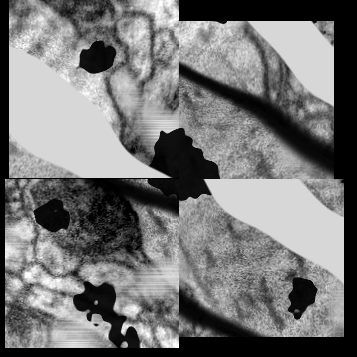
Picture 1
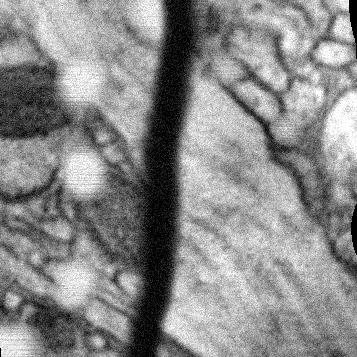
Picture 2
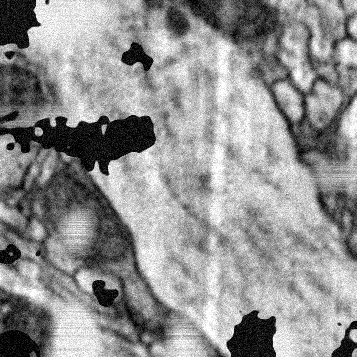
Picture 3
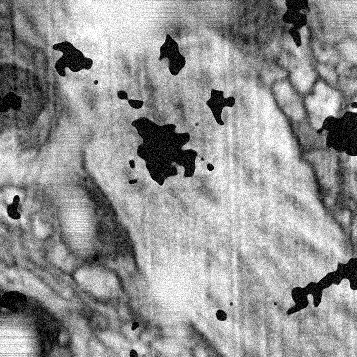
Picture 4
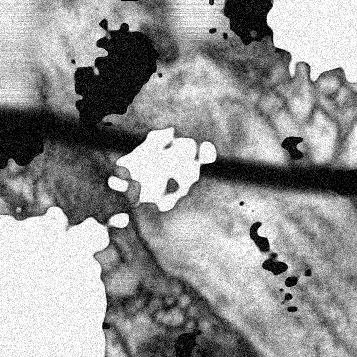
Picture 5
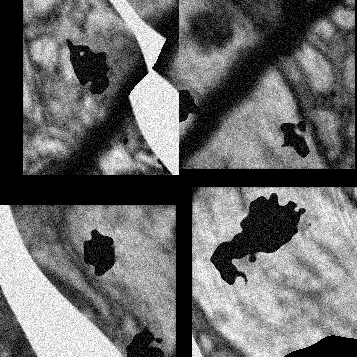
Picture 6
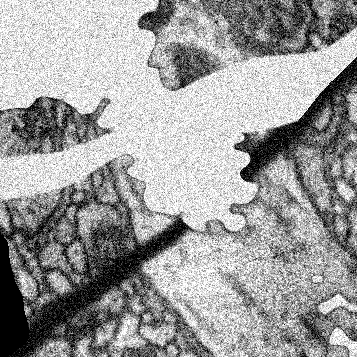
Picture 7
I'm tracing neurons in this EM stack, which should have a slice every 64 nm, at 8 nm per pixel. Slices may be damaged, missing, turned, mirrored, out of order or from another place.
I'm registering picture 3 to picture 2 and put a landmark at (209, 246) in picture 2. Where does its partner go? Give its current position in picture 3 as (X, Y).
(240, 246)

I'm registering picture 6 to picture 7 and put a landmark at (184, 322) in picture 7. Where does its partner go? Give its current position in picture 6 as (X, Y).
(200, 309)

